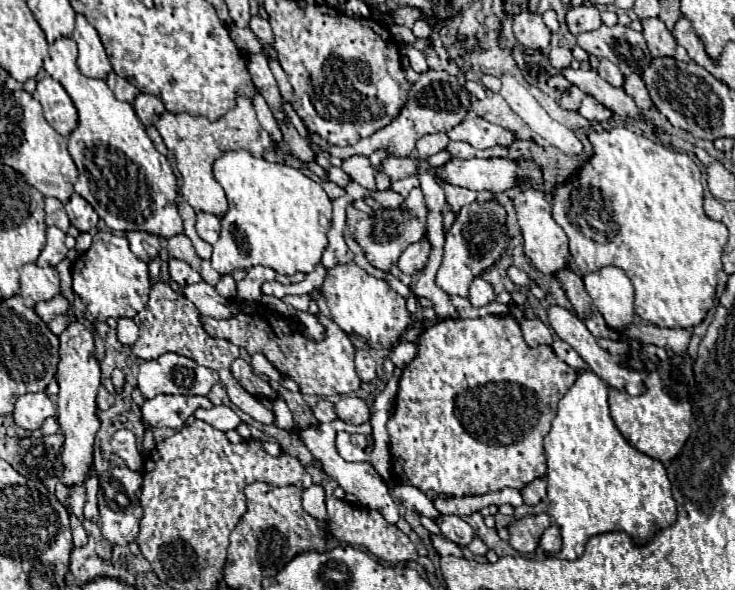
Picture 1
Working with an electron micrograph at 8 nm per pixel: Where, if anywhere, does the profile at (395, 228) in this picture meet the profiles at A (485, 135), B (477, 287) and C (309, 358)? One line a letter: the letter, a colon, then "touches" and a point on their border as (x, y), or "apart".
A: apart
B: apart
C: apart

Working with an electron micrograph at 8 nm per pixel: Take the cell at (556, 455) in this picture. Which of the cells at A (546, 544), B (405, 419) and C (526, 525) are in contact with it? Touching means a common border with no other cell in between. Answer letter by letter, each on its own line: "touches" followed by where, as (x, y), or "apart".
A: touches (561, 539)
B: touches (551, 424)
C: touches (550, 516)

